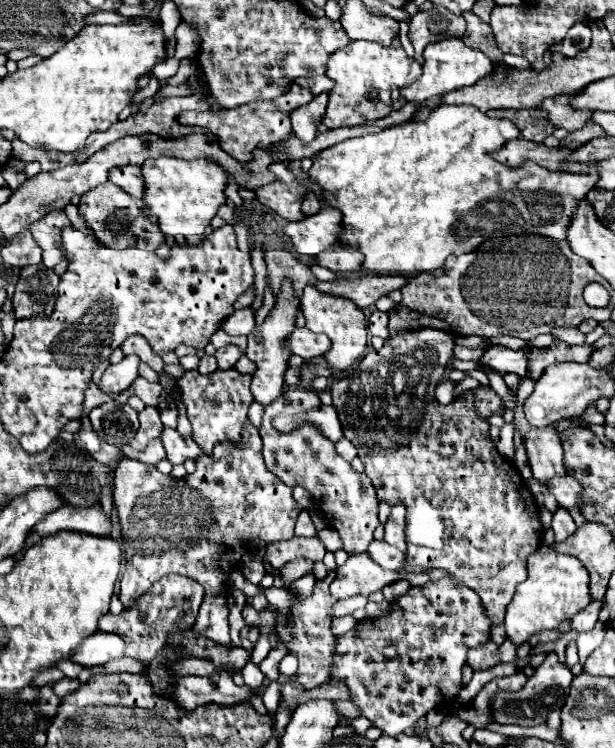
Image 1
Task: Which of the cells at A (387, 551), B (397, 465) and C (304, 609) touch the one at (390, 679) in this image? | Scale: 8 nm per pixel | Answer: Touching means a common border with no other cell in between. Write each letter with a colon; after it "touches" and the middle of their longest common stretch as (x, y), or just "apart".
A: apart
B: touches (485, 610)
C: touches (332, 659)

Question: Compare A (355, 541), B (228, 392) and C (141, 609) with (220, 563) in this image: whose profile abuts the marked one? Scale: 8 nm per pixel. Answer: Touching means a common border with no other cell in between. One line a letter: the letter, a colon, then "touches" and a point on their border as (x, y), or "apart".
A: touches (266, 464)
B: touches (228, 441)
C: touches (179, 574)

